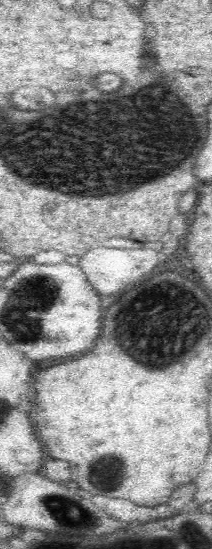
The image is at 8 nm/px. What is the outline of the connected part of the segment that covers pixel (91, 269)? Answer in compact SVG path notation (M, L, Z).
M103 244L96 250L89 250L84 256L77 258L75 263L80 264L82 272L86 274L86 278L90 280L92 288L98 294L110 296L110 294L116 294L118 290L126 288L128 284L140 282L150 272L150 268L156 268L158 254L154 250L148 250L148 248L124 250L124 248L108 248Z

